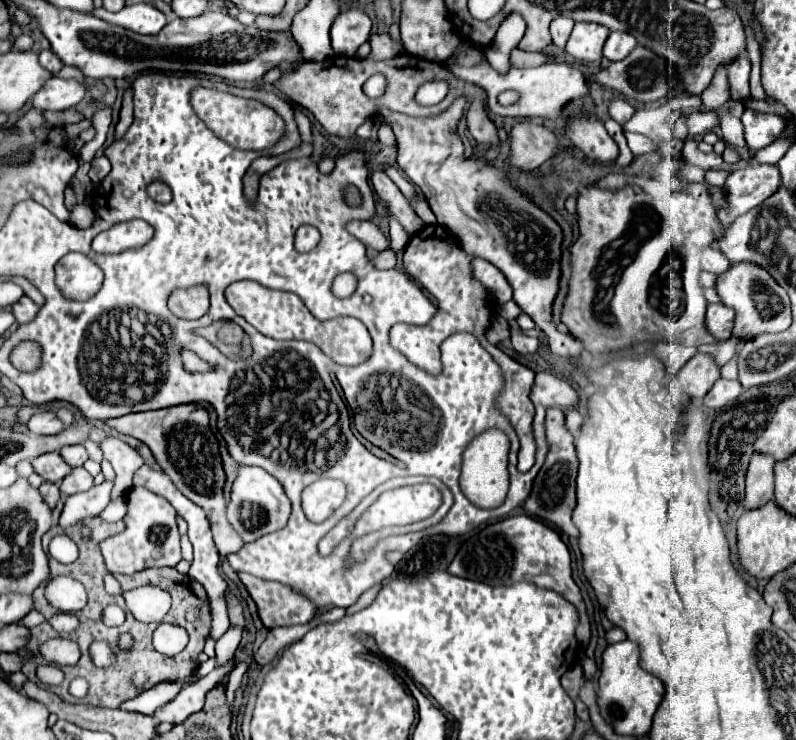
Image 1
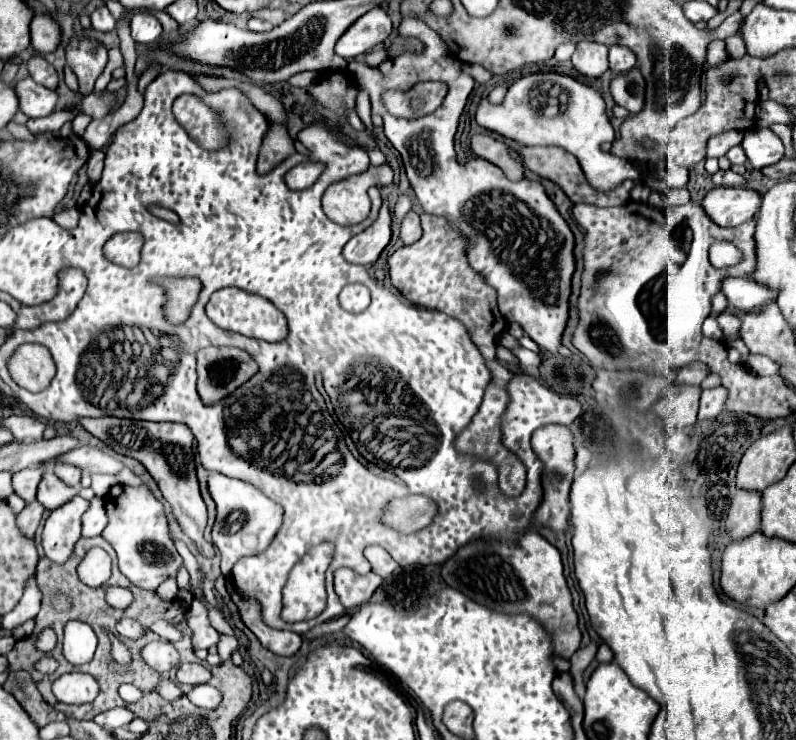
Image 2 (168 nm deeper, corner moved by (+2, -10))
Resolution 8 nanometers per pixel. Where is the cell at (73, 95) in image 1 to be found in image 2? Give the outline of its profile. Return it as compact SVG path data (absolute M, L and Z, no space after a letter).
M30 76L18 80L14 90L18 94L18 106L28 118L42 118L52 114L58 100L54 90L36 84Z

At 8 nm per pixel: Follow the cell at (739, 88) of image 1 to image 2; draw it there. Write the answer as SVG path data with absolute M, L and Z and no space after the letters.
M738 32L726 38L726 50L730 52L730 58L742 58L746 54L744 42L742 42L742 38L740 38Z

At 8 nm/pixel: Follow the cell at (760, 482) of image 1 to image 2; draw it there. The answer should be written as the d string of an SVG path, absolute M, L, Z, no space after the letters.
M736 490L726 516L726 532L730 540L748 538L750 534L760 530L760 506L760 492Z

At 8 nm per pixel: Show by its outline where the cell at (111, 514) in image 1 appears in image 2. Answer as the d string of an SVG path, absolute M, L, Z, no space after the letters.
M92 498L86 514L82 514L82 536L92 538L102 534L102 530L106 528L106 522L108 518L104 512L104 502L100 498Z

